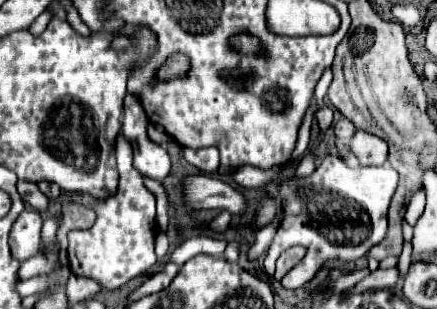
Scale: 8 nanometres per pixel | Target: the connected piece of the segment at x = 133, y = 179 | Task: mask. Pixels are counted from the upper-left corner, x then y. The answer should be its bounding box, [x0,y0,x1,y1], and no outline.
[69,135,155,289]

